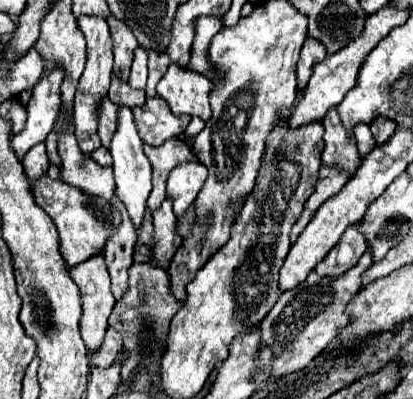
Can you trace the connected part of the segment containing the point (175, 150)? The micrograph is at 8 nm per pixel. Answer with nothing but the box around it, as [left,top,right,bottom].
[143,138,195,212]

